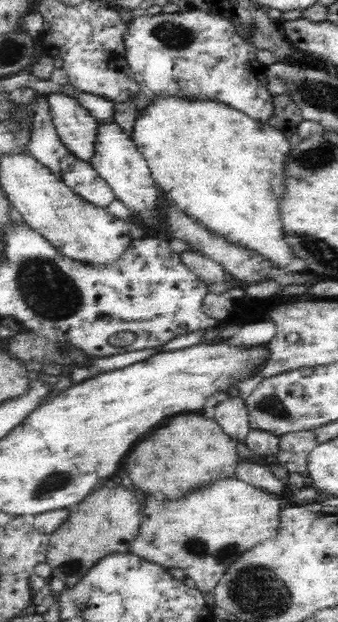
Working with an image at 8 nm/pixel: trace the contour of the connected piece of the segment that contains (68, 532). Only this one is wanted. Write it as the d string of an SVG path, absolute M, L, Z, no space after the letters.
M123 485L115 487L95 487L81 501L75 505L75 511L69 511L67 519L63 521L49 536L49 549L47 563L52 570L52 578L62 580L65 586L73 586L81 575L87 573L93 565L101 561L105 554L115 551L127 551L129 541L133 541L139 529L139 503L137 497L125 489Z

